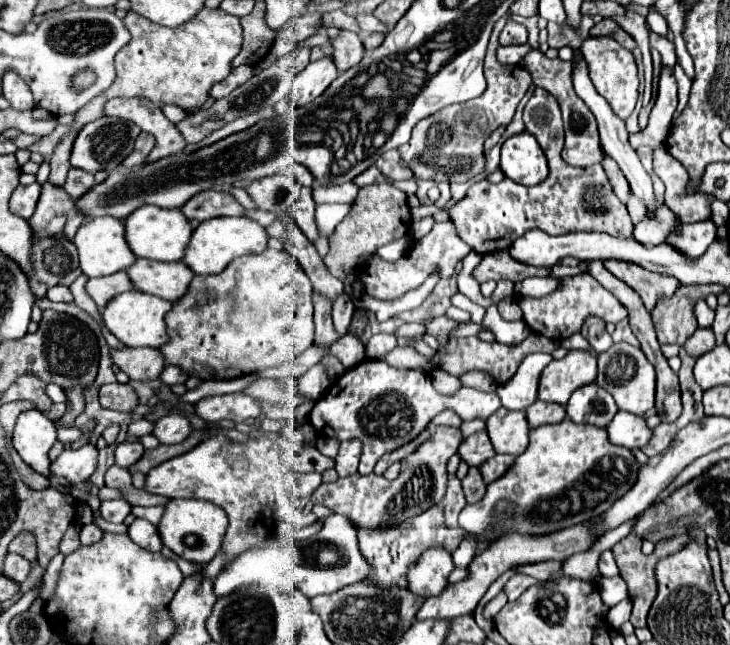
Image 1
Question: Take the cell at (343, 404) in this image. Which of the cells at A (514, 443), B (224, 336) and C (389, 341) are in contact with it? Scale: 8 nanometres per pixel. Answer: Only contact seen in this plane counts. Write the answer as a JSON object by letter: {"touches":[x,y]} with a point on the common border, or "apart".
{"A":{"touches":[493,413]},"B":"apart","C":{"touches":[374,358]}}

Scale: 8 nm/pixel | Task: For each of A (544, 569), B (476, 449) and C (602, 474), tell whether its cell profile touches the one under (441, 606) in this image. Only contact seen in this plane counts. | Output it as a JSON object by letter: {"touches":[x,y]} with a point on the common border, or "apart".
{"A":{"touches":[538,562]},"B":"apart","C":{"touches":[554,531]}}

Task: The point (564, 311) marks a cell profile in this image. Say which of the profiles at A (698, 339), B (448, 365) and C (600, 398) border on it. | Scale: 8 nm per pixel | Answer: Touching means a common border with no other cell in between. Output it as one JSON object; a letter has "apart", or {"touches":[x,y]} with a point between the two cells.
{"A":"apart","B":{"touches":[545,336]},"C":"apart"}

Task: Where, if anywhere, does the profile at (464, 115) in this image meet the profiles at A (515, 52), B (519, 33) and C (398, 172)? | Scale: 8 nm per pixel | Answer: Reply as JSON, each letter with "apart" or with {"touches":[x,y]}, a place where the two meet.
{"A":{"touches":[503,63]},"B":{"touches":[501,31]},"C":{"touches":[411,170]}}

